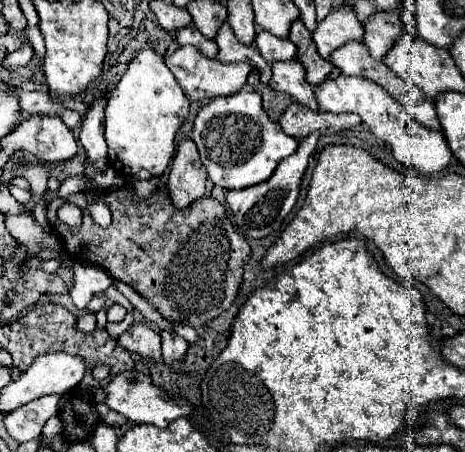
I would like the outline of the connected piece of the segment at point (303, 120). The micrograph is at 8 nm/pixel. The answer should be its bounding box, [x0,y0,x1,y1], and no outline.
[279,102,361,140]

